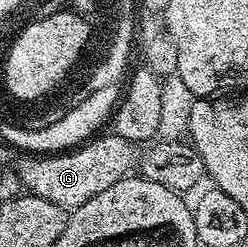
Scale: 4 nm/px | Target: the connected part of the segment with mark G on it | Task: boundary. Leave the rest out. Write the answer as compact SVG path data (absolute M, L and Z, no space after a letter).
M107 132L104 138L99 137L92 137L66 152L20 157L23 158L17 167L20 187L26 193L41 196L41 200L50 200L68 212L93 200L93 196L105 192L105 188L113 188L113 184L136 169L137 146L113 132Z

